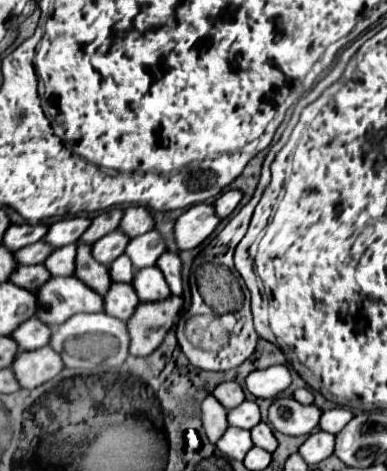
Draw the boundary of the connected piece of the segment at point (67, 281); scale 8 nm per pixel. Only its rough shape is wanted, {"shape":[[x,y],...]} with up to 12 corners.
{"shape":[[75,276],[37,292],[35,316],[51,328],[103,312],[103,296]]}

